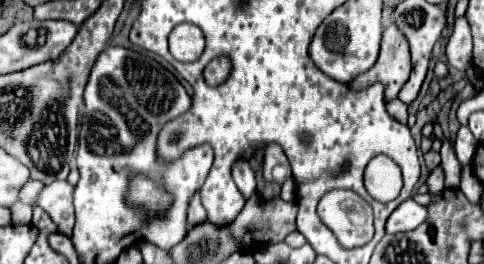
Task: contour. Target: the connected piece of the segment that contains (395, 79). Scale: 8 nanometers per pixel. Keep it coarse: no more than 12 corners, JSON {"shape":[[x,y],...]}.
{"shape":[[390,25],[376,65],[350,87],[384,83],[394,99],[410,75],[406,37]]}

